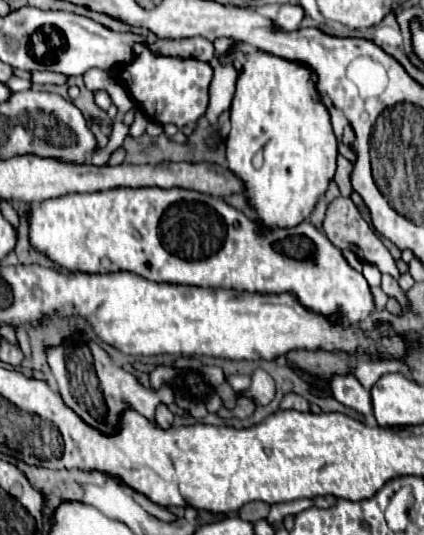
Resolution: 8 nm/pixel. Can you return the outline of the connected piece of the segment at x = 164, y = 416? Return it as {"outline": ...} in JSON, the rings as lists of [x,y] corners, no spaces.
{"outline":[[[159,406],[159,410],[157,410],[157,424],[161,428],[165,428],[165,430],[173,426],[173,414],[169,412],[167,406]]]}

